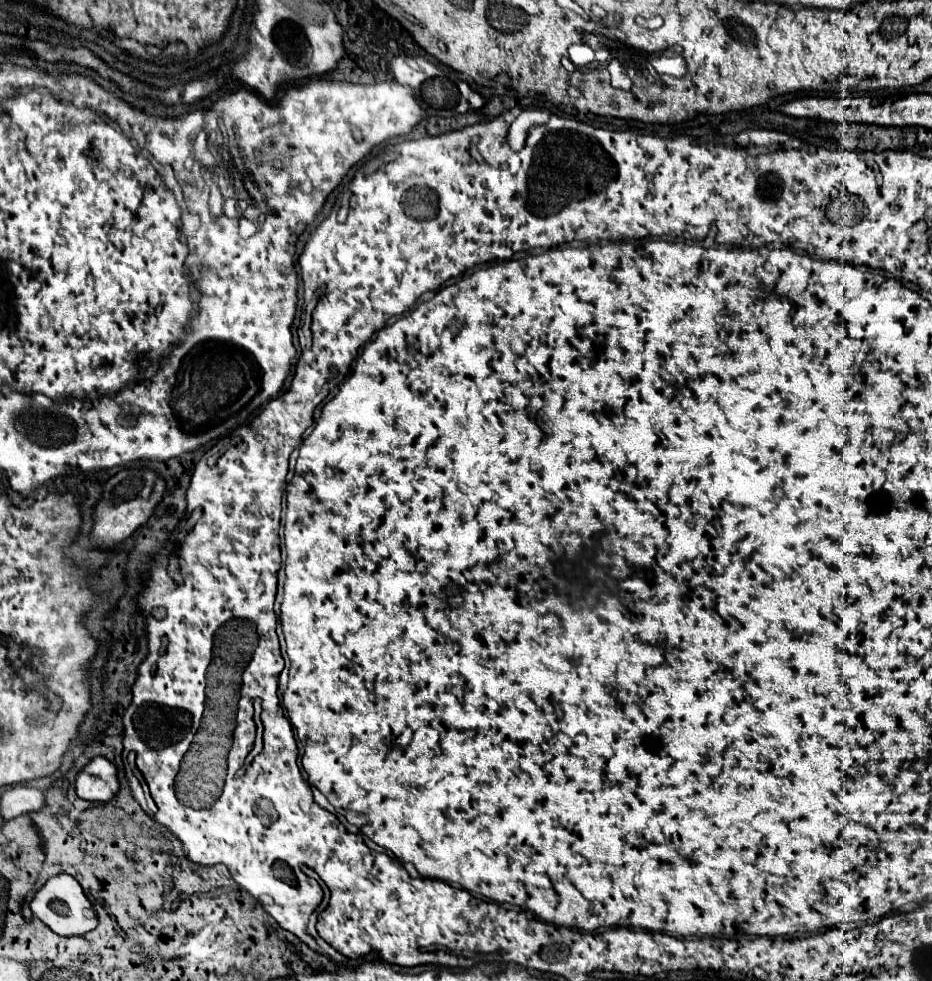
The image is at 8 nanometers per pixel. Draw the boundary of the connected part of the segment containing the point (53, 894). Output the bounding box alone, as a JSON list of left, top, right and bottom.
[30,873,98,937]

